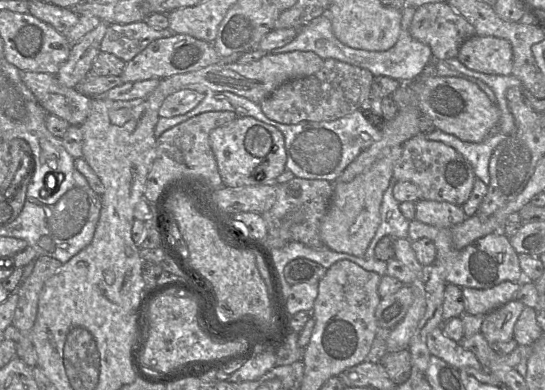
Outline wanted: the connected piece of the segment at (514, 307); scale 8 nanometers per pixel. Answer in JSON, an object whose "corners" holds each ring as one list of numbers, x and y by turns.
{"corners":[[511,300,483,317,480,333,489,344,513,339,514,326,525,305]]}

